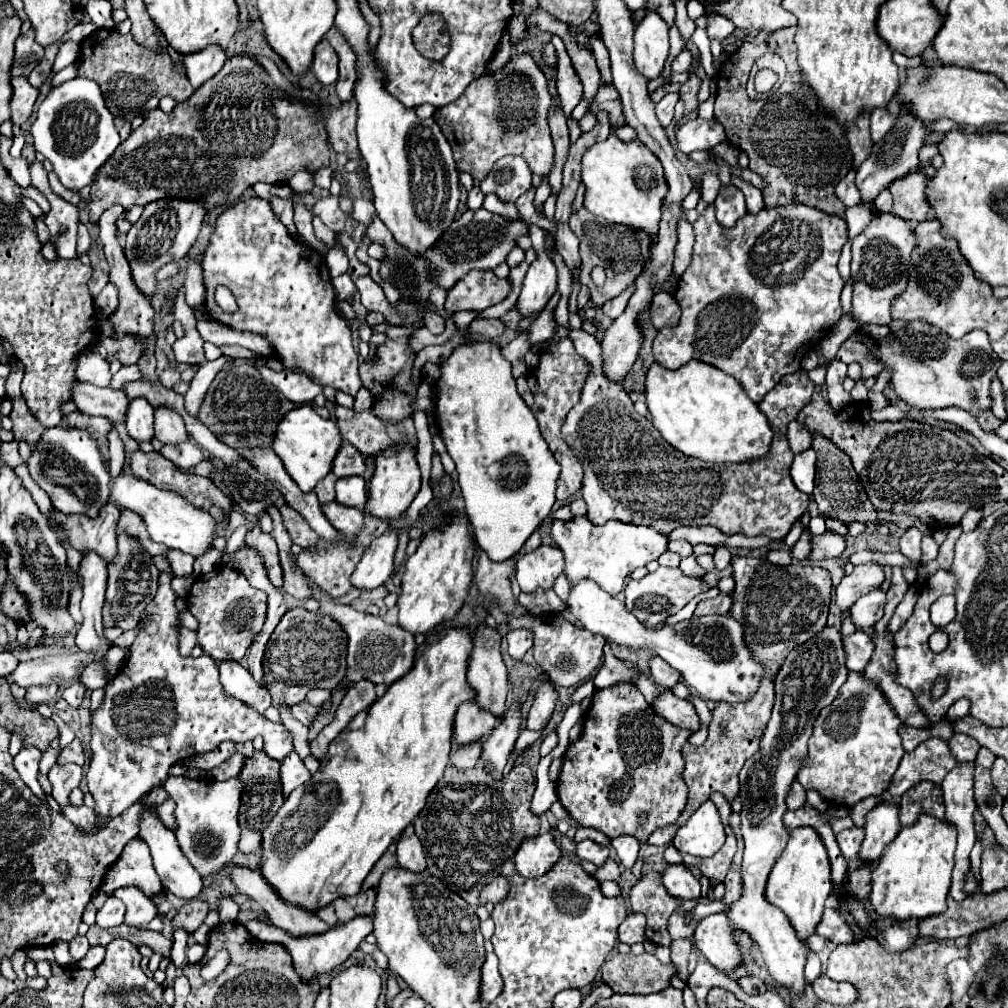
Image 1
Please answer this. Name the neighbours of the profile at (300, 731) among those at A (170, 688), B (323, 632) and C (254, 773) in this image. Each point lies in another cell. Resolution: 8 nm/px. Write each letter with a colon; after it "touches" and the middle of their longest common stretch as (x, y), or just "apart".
A: touches (290, 732)
B: touches (283, 703)
C: apart

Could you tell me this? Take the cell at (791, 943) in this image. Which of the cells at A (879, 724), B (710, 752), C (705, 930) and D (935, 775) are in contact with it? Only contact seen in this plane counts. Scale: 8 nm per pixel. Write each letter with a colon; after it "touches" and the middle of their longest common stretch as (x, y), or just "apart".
A: touches (814, 721)
B: touches (766, 725)
C: touches (730, 922)
D: apart

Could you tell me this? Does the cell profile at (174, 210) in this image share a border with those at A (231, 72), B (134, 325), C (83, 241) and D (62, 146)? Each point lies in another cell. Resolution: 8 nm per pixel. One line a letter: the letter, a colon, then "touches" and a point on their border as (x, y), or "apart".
A: touches (179, 199)
B: touches (130, 272)
C: apart
D: apart

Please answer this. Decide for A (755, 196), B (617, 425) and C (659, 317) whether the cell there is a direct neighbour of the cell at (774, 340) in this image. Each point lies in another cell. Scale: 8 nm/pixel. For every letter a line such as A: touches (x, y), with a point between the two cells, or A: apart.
A: touches (757, 212)
B: touches (776, 384)
C: touches (679, 316)

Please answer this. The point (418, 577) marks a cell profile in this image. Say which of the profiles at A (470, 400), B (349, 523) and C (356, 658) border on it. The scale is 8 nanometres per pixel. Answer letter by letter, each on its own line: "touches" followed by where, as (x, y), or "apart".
A: touches (469, 527)
B: apart
C: touches (405, 630)

